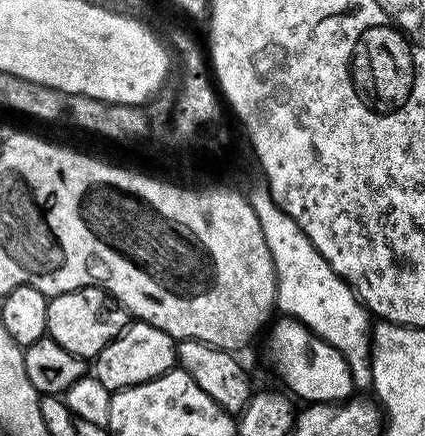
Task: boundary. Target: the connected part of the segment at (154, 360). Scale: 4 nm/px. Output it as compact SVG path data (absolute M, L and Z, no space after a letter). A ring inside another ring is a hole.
M133 321L92 360L91 375L112 393L166 375L176 363L177 343L171 336L150 323Z

